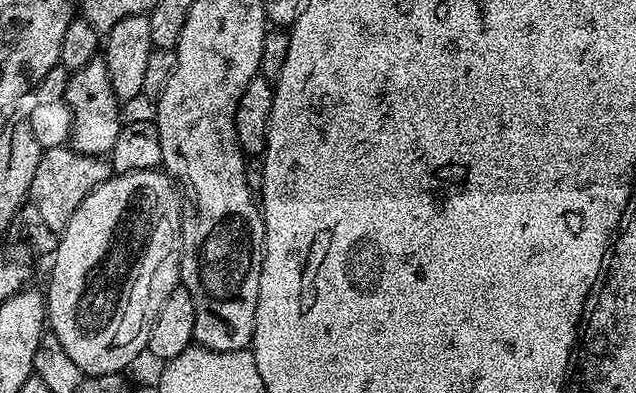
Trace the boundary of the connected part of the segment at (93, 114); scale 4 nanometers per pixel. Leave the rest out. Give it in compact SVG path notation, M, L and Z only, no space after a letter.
M95 59L87 63L87 67L76 70L70 76L64 103L69 108L71 118L68 140L71 148L76 153L86 153L92 157L112 154L115 139L119 139L119 131L123 124L122 106L111 87L111 75L107 75L104 60Z

